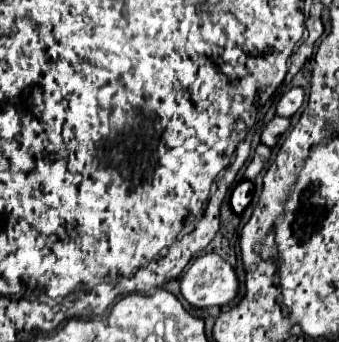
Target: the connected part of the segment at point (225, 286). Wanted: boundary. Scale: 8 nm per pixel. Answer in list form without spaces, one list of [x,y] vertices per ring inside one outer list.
[[[216,253],[196,257],[180,283],[184,299],[194,307],[222,307],[238,295],[238,289],[234,267]]]

